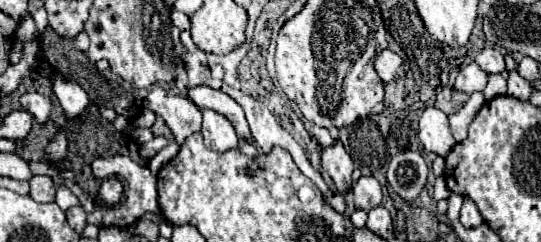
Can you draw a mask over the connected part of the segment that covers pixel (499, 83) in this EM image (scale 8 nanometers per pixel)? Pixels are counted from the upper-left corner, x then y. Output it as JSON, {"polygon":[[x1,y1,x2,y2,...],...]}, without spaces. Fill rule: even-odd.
{"polygon":[[490,75,488,85,484,89,484,97,492,101,492,97,498,97,498,95,506,95,506,79,502,75]]}

